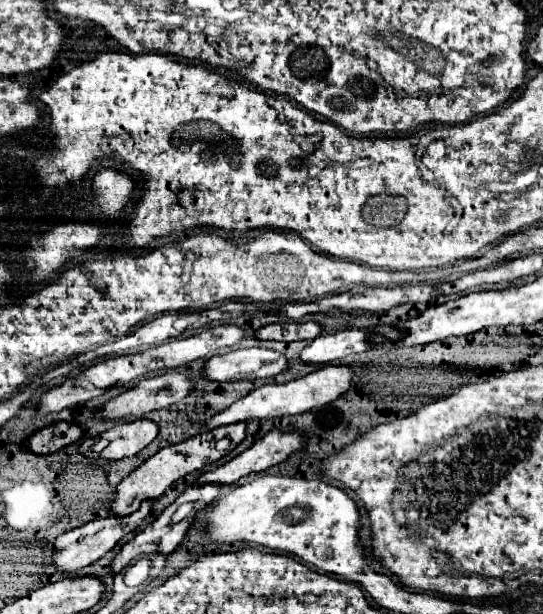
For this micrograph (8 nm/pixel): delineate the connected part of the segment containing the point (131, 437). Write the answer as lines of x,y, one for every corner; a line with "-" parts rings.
142,418
128,424
116,424
114,428
106,430
102,438
106,438
110,444
100,454
90,454
88,446
82,446
80,450
84,456
90,456
90,458
122,460
144,450
156,438
156,434
158,434
158,424
148,418

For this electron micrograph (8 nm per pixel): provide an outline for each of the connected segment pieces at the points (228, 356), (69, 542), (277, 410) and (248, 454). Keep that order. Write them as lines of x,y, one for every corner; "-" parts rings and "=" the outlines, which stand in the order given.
248,348
216,354
206,360
202,376
212,382
236,382
276,376
286,370
286,360
278,352
=
126,518
92,520
54,538
52,564
58,572
76,572
110,552
124,536
=
324,366
324,368
320,368
308,376
296,378
296,380
286,382
286,384
260,386
260,388
252,390
248,396
240,398
232,406
228,406
226,410
222,410
216,416
212,416
210,420
206,420
206,430
214,430
218,426
236,424
236,422
260,420
260,418
268,420
268,418
294,416
294,414
308,412
310,408
320,408
332,400
336,400
342,392
346,392
350,386
350,380
352,380
352,368
348,368
348,366
=
272,430
262,440
258,440
252,448
244,450
242,454
238,454
224,466
218,466
218,468
198,476
194,484
196,486
202,486
202,484
232,486
248,474
258,474
258,472
268,470
270,466
284,462
292,452
298,452
302,446
304,446
304,442
302,442
300,434

